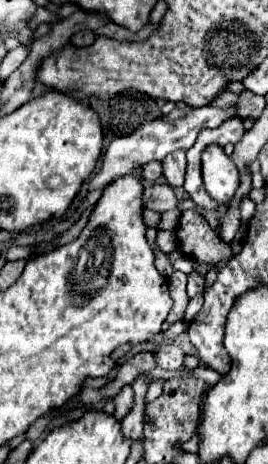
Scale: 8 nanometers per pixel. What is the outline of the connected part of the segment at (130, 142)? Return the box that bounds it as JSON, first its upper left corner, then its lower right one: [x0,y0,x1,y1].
[89,106,235,192]

